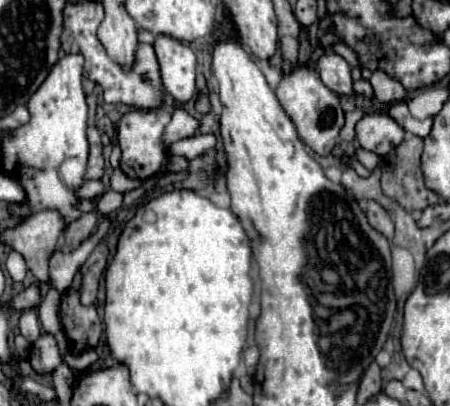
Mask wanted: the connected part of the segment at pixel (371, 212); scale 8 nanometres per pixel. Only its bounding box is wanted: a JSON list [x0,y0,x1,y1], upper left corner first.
[367,200,393,240]

